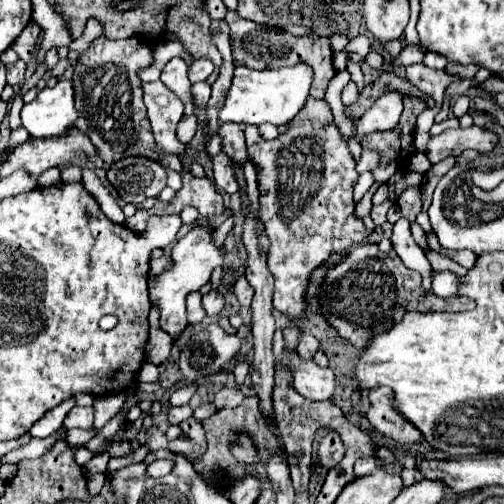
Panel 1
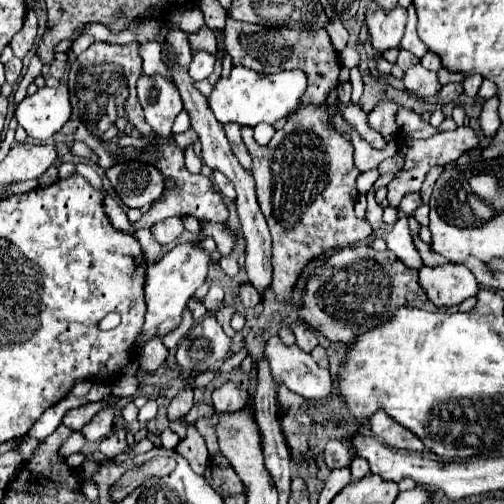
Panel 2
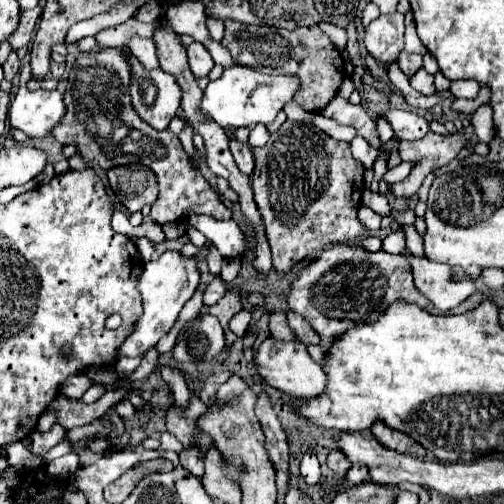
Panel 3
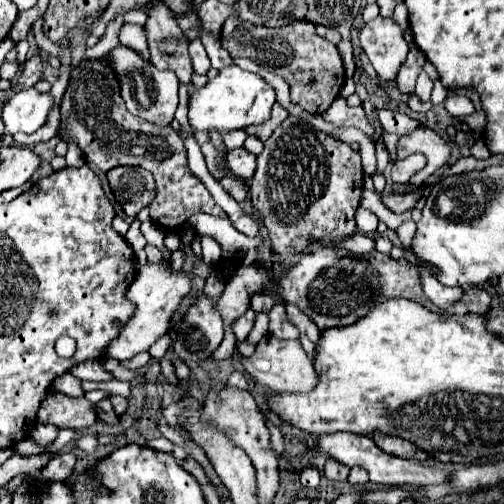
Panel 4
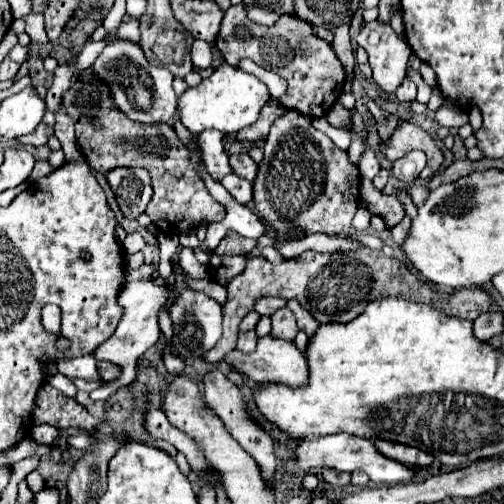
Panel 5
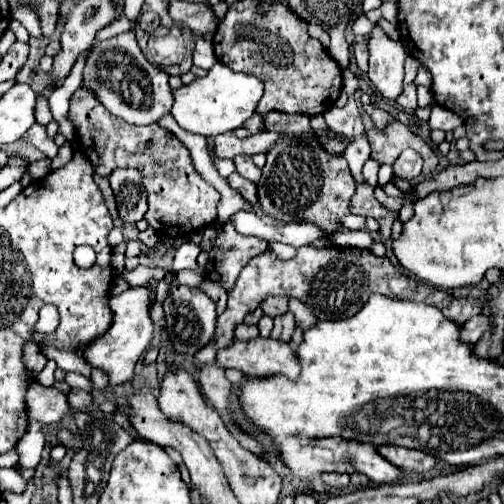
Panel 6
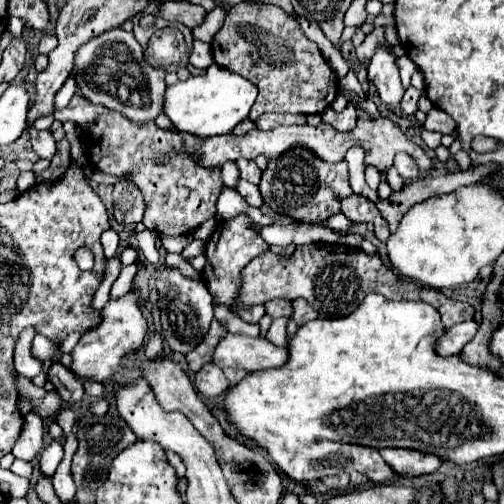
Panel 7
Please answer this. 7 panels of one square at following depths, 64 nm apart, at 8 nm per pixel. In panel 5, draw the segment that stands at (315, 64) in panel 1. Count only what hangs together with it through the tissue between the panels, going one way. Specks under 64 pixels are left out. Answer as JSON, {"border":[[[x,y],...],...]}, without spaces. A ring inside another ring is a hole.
{"border":[[[244,4],[230,6],[222,18],[222,24],[220,24],[220,32],[216,36],[216,48],[222,52],[226,64],[230,64],[234,68],[242,58],[250,58],[258,66],[262,66],[264,70],[272,70],[278,76],[282,76],[288,82],[288,100],[268,100],[268,102],[278,102],[286,110],[296,110],[296,112],[306,114],[310,118],[320,118],[330,112],[330,108],[336,104],[338,96],[342,94],[346,74],[344,74],[344,68],[342,68],[340,60],[336,58],[332,46],[328,42],[324,42],[322,38],[314,36],[312,26],[296,16],[284,14],[284,16],[280,16],[280,20],[274,26],[262,26],[262,24],[248,20],[248,16],[244,12]]]}

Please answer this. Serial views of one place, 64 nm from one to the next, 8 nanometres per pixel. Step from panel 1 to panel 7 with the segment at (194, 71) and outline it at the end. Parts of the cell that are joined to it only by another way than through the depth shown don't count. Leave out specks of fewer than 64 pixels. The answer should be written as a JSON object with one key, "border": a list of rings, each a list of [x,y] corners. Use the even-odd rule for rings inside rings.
{"border":[[[196,40],[194,46],[192,46],[192,52],[190,52],[188,62],[192,66],[196,66],[196,68],[208,68],[214,62],[212,60],[212,52],[210,52],[210,44]]]}

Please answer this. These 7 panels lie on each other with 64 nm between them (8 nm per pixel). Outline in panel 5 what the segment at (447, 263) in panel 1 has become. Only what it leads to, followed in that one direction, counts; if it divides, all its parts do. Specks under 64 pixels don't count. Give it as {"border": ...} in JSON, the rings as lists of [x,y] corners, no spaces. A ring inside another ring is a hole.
{"border":[[[405,216],[400,223],[392,228],[392,238],[396,244],[402,244],[402,242],[404,242],[404,238],[406,238],[408,232],[410,232],[408,226],[411,226],[411,219]]]}

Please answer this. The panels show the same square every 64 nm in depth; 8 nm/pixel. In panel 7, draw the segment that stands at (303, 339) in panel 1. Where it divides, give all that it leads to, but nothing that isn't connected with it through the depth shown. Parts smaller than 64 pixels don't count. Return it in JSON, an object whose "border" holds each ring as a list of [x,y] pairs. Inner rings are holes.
{"border":[[[296,298],[296,300],[292,302],[292,306],[294,306],[294,314],[292,314],[292,318],[296,320],[298,326],[302,326],[302,324],[306,324],[306,322],[318,318],[316,310],[314,310],[304,298]]]}

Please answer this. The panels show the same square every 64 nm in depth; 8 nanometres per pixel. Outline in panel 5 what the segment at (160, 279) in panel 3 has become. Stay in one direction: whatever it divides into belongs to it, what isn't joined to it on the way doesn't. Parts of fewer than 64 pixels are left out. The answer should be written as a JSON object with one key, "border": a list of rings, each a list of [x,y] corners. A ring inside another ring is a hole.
{"border":[[[138,280],[138,282],[128,282],[122,292],[120,292],[120,308],[122,308],[122,318],[116,326],[116,332],[104,342],[100,344],[100,348],[96,348],[94,358],[96,360],[104,360],[104,362],[112,362],[120,368],[120,374],[106,384],[104,388],[98,388],[96,392],[92,392],[92,400],[106,400],[110,398],[118,388],[128,386],[134,378],[136,378],[136,362],[138,358],[158,340],[160,336],[160,328],[158,328],[158,312],[162,310],[162,306],[170,306],[170,298],[174,296],[172,288],[156,286],[154,280]]]}

